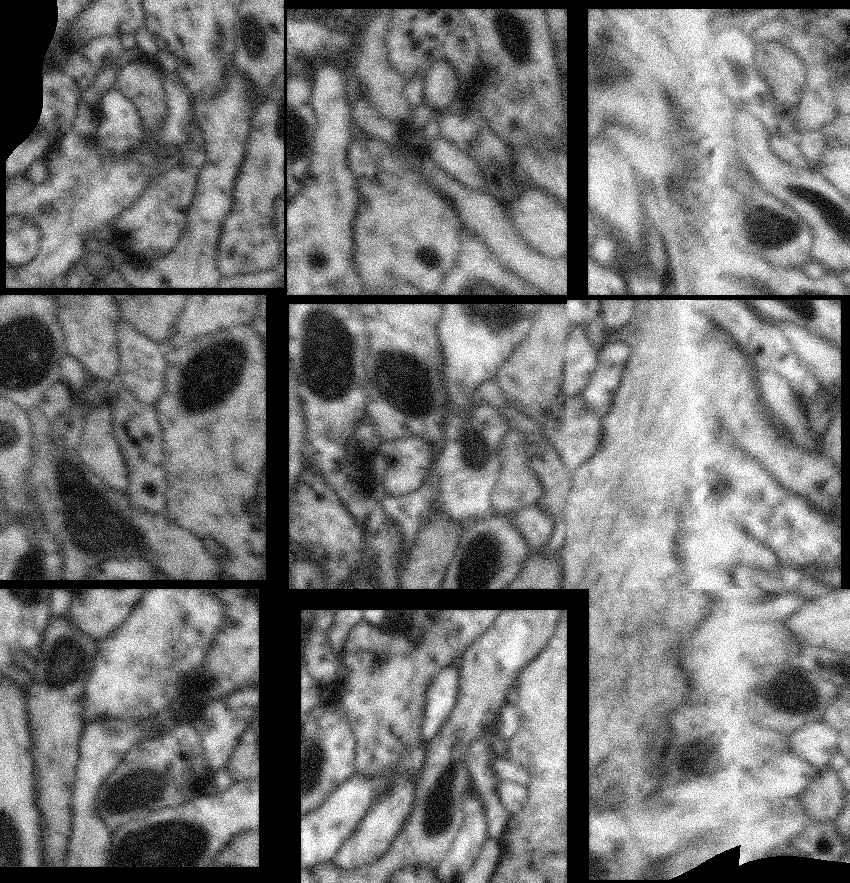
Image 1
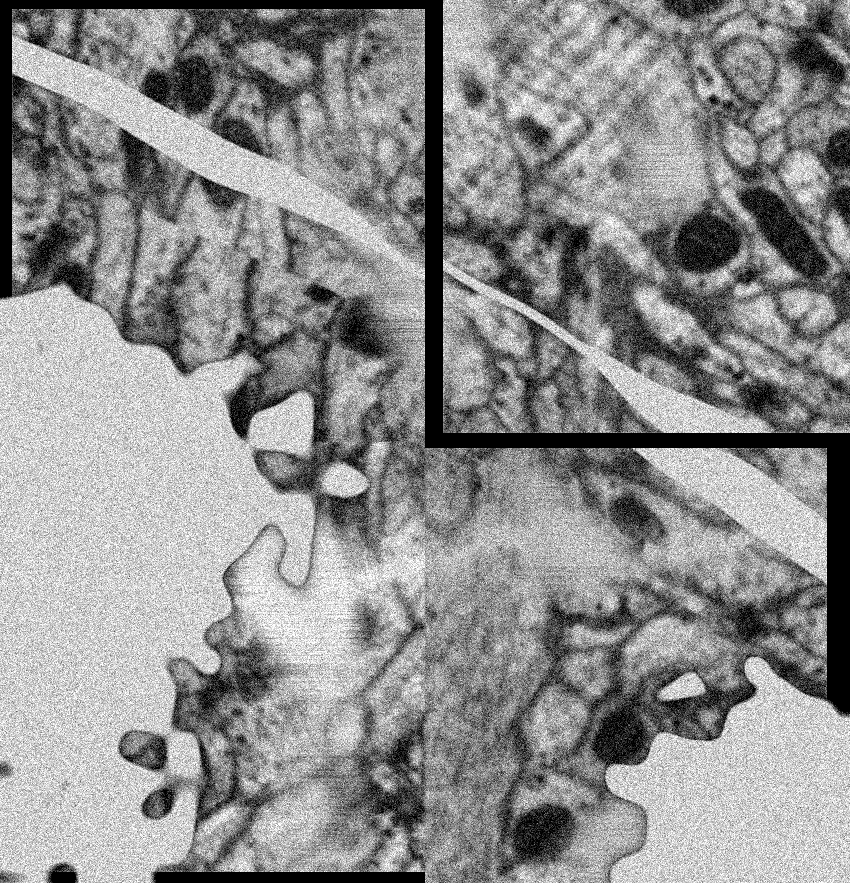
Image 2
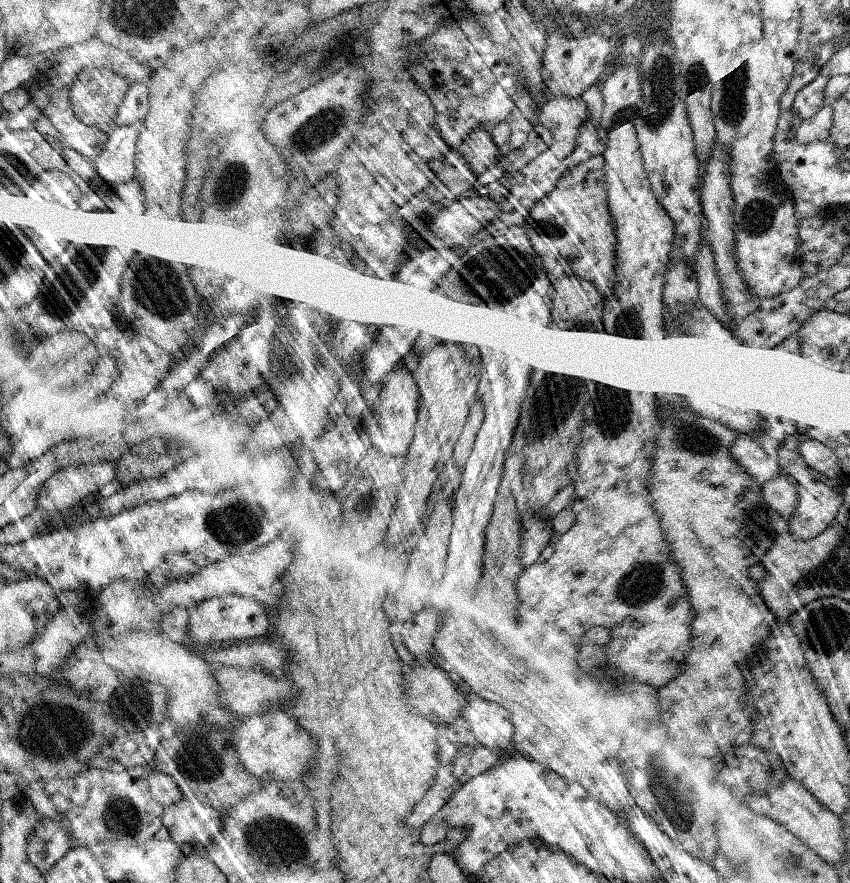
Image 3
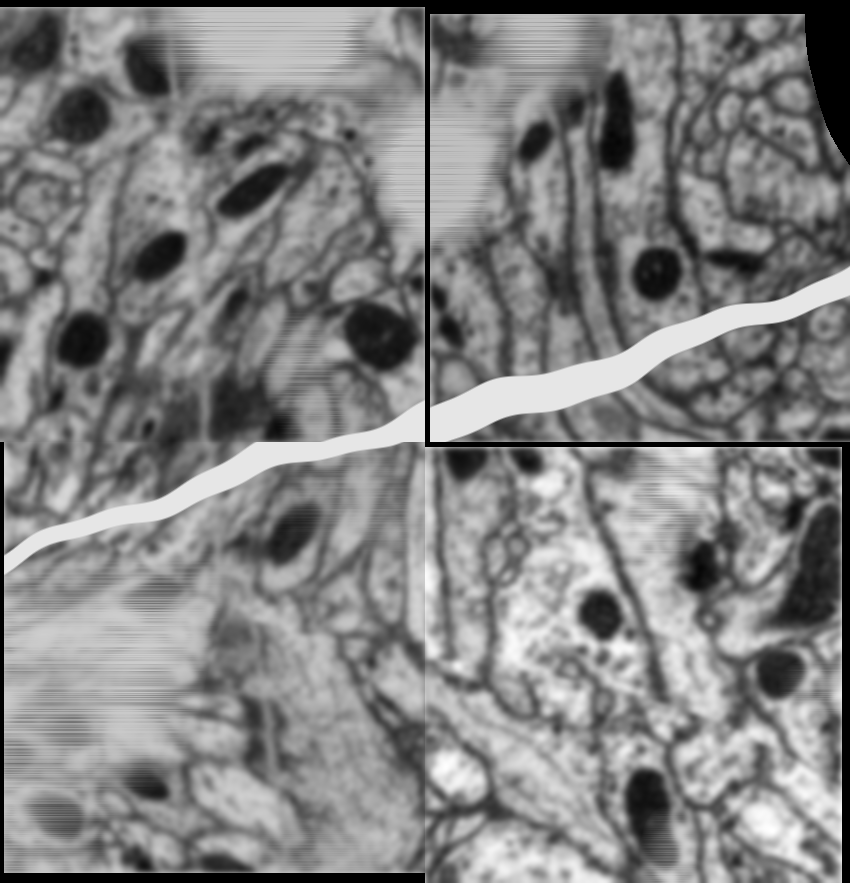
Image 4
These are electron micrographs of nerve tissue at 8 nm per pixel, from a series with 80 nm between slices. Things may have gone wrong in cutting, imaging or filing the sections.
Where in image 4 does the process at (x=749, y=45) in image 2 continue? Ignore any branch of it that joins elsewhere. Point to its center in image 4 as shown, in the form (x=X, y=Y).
(x=39, y=198)

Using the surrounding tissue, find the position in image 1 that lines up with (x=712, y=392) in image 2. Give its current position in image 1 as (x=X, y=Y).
(x=753, y=381)

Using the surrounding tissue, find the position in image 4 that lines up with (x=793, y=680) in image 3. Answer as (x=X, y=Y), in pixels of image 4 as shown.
(x=747, y=721)

